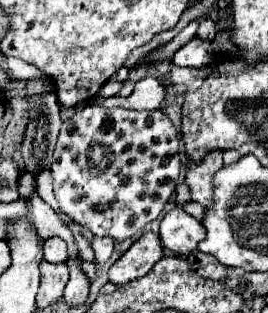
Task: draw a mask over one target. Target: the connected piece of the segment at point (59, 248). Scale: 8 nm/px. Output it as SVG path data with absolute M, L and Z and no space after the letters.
M48 238L44 242L44 260L52 264L66 262L68 252L66 252L66 242L62 238Z

